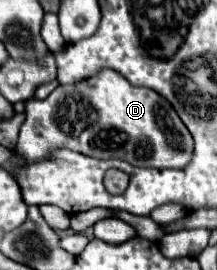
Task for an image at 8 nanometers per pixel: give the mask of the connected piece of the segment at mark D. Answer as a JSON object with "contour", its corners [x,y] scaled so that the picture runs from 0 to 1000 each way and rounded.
{"contour":[[[470,252],[396,296],[267,319],[212,370],[138,363],[120,378],[120,444],[92,467],[74,556],[101,563],[129,600],[166,600],[212,585],[249,548],[313,548],[470,593],[553,585],[673,622],[848,622],[885,585],[885,504],[756,356],[691,326],[608,319],[535,259]]]}

